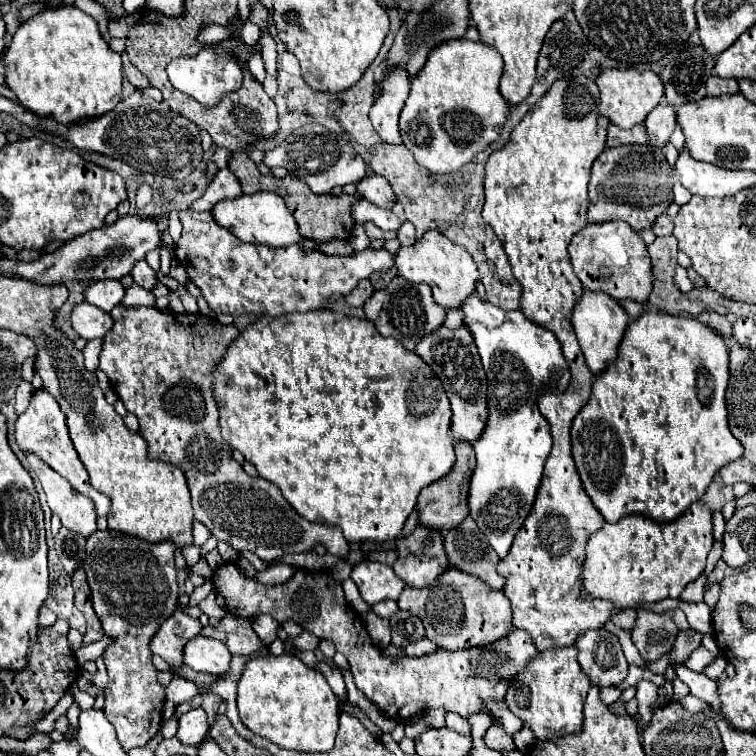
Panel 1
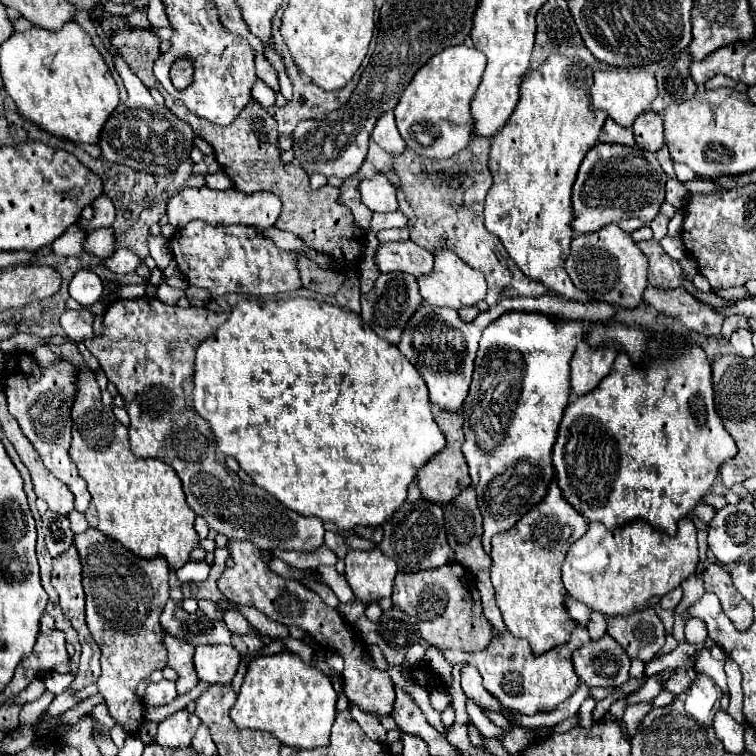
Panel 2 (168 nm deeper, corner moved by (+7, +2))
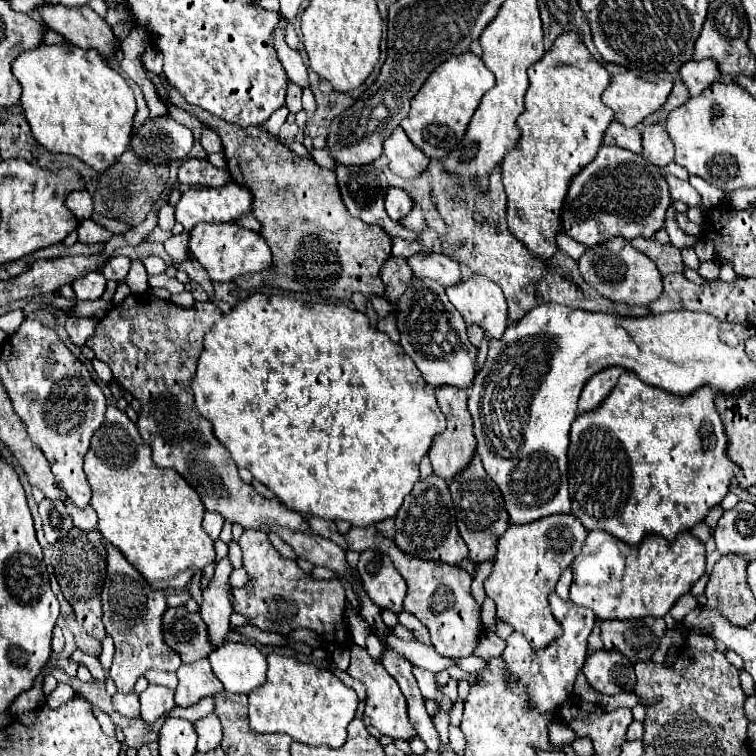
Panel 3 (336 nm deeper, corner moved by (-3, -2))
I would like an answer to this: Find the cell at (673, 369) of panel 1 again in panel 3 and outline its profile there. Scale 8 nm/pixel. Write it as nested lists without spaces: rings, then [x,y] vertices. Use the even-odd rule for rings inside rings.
[[[624,371],[614,387],[614,391],[608,395],[608,399],[594,411],[590,413],[582,413],[574,419],[572,423],[572,431],[570,431],[570,447],[568,447],[568,481],[570,481],[570,499],[572,499],[572,515],[578,517],[582,521],[582,525],[592,531],[592,529],[602,529],[614,537],[618,537],[620,541],[628,543],[628,545],[638,545],[646,535],[662,535],[668,541],[674,541],[682,531],[690,531],[696,523],[704,521],[706,513],[718,505],[728,489],[730,489],[730,481],[732,477],[738,473],[738,465],[732,463],[726,457],[726,433],[724,433],[724,425],[716,413],[714,407],[714,391],[710,387],[698,389],[688,397],[678,397],[672,395],[668,391],[662,391],[658,387],[650,387],[646,383],[642,383],[632,371]]]

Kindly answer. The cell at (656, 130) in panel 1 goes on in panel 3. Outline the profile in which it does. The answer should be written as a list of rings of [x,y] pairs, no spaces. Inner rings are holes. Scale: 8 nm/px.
[[[654,123],[644,129],[642,147],[644,147],[642,157],[646,157],[646,161],[662,169],[674,159],[674,145],[662,123]]]

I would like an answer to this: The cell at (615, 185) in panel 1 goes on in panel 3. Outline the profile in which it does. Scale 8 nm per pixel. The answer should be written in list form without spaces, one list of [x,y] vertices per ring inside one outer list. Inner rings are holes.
[[[602,145],[596,159],[584,169],[580,169],[574,181],[570,181],[570,191],[566,193],[566,209],[562,209],[562,231],[584,247],[592,247],[614,237],[624,237],[626,241],[634,237],[652,237],[658,229],[662,229],[666,207],[670,201],[670,191],[660,167],[650,165],[644,157],[626,149]]]

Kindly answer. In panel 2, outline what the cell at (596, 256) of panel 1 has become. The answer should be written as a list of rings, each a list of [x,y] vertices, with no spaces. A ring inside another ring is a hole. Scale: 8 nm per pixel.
[[[606,225],[596,233],[580,233],[572,239],[570,255],[566,259],[566,271],[572,283],[588,293],[590,299],[606,301],[616,307],[638,307],[646,289],[648,261],[638,249],[630,233],[624,233],[616,225]]]

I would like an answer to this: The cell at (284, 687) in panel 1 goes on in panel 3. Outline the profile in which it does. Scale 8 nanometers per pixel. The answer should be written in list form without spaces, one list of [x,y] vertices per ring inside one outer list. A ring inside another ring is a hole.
[[[270,653],[266,683],[256,687],[250,699],[250,727],[258,733],[288,733],[294,741],[306,745],[328,745],[338,749],[346,741],[346,727],[356,715],[358,695],[346,687],[332,671],[312,663],[300,663],[294,657]]]

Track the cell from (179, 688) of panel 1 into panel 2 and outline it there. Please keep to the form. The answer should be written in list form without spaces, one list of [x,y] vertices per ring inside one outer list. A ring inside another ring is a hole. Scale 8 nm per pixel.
[[[162,679],[160,683],[154,683],[144,691],[144,705],[148,705],[148,707],[166,705],[172,699],[176,699],[176,695],[178,695],[176,693],[176,683]]]

